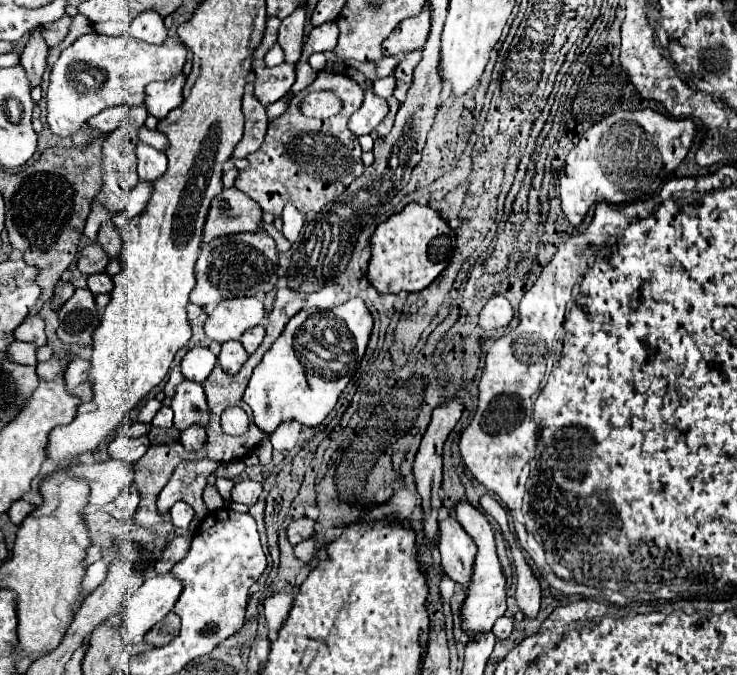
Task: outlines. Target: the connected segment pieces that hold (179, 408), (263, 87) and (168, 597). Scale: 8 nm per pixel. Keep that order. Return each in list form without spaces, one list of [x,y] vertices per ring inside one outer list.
[[[185,379],[181,385],[177,385],[175,395],[171,399],[171,409],[175,413],[175,427],[187,429],[189,425],[201,425],[207,427],[209,423],[209,407],[203,393],[201,383]]]
[[[277,65],[277,67],[253,67],[253,93],[257,101],[267,107],[287,95],[289,87],[295,81],[295,65]]]
[[[171,573],[153,575],[131,597],[123,615],[121,635],[127,647],[143,643],[145,633],[159,623],[177,603],[181,595],[181,581]]]

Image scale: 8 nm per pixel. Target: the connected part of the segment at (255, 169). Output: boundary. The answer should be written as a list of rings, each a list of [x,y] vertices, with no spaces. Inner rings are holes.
[[[319,71],[317,79],[303,91],[289,97],[287,111],[269,123],[263,145],[247,157],[249,165],[235,177],[235,187],[247,193],[267,213],[281,215],[285,203],[293,203],[303,215],[319,213],[327,203],[333,203],[349,185],[363,173],[361,147],[357,137],[347,129],[349,117],[361,107],[365,93],[347,75]],[[331,89],[341,101],[343,109],[331,119],[309,119],[301,115],[299,103],[309,91]]]

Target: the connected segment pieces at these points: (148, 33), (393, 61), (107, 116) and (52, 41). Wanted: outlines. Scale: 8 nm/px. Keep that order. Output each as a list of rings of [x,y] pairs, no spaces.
[[[143,11],[131,23],[131,37],[147,43],[163,43],[167,37],[167,29],[163,25],[163,17],[155,11]]]
[[[383,57],[381,59],[381,63],[377,65],[377,75],[379,77],[387,77],[389,73],[393,73],[395,71],[395,67],[399,65],[399,57]]]
[[[115,105],[113,109],[105,109],[97,117],[89,119],[89,125],[99,131],[113,131],[121,123],[121,117],[125,117],[125,113],[129,113],[127,105],[123,105],[123,107]]]
[[[65,13],[65,17],[61,17],[61,21],[53,21],[53,23],[41,27],[41,33],[49,33],[49,47],[63,41],[63,37],[69,33],[69,25],[71,25],[71,17]]]

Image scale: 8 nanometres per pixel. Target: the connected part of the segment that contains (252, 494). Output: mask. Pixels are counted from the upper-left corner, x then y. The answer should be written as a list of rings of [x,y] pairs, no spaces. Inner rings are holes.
[[[249,479],[235,483],[235,487],[231,491],[231,499],[235,503],[243,503],[243,505],[249,505],[249,507],[257,503],[259,495],[261,495],[261,483],[249,481]]]

